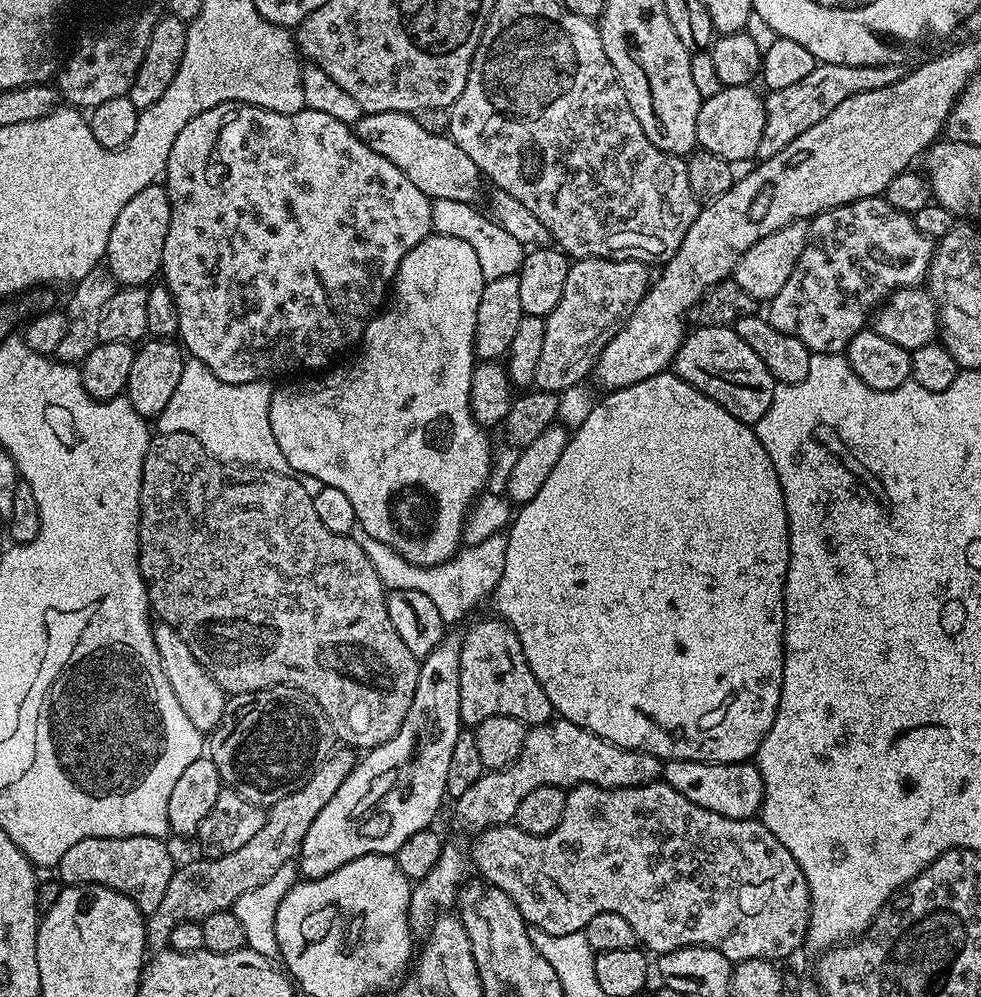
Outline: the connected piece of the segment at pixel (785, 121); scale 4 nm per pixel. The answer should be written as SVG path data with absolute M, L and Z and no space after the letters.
M893 62L875 64L874 66L838 66L837 64L817 63L816 68L802 82L794 82L794 86L786 86L786 90L768 92L764 96L766 110L766 130L762 132L759 155L767 158L786 150L794 138L798 138L814 122L822 122L838 102L846 102L854 94L862 94L866 90L878 90L882 86L890 86L898 82L902 68Z

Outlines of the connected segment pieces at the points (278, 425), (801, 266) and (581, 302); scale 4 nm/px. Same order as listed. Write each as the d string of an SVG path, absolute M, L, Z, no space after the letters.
M428 236L402 258L390 289L388 312L386 308L372 317L364 331L364 339L358 345L358 351L351 357L353 360L349 364L341 363L327 369L323 374L317 375L320 376L317 380L300 380L297 384L273 387L270 398L270 430L274 430L274 442L278 442L278 450L282 450L286 462L290 462L293 473L304 478L318 478L318 482L322 482L324 486L342 490L342 494L346 494L354 506L356 524L364 536L390 546L402 558L424 568L445 564L456 555L462 544L464 520L469 509L485 491L489 477L494 472L494 448L488 445L489 433L476 423L470 410L470 380L478 363L474 350L474 330L478 322L478 302L482 298L485 283L482 266L478 266L478 254L474 254L470 242L462 242L462 238L453 236Z
M883 195L862 198L837 208L828 208L826 211L812 217L808 229L808 242L802 250L800 261L794 266L794 274L790 274L790 278L786 278L786 286L782 286L782 290L778 290L778 294L774 294L774 298L767 301L766 308L768 308L768 312L766 311L766 319L770 322L770 326L774 326L774 330L782 330L782 334L790 334L802 341L811 353L843 353L848 347L850 338L854 338L854 334L865 331L866 321L869 319L870 314L875 312L877 307L883 304L897 288L917 287L927 277L933 251L933 241L929 240L926 234L922 234L916 229L911 215L907 212L900 212L894 206L890 206L890 202L885 200Z
M595 256L585 260L573 259L566 274L566 287L558 306L544 321L546 339L542 342L542 358L538 358L538 374L535 387L541 392L562 393L568 387L587 381L594 361L600 351L618 334L618 330L632 317L632 311L642 302L650 287L649 265L637 260L614 260L607 256Z

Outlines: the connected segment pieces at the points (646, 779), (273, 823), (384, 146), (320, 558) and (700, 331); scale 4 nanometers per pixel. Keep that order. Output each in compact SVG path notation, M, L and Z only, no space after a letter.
M553 718L547 724L528 728L522 754L509 766L485 771L455 801L456 812L464 824L475 830L515 821L518 805L530 790L538 786L558 786L565 790L578 784L596 784L599 788L633 788L654 784L661 779L662 762L654 754L630 750L586 730L569 720Z
M337 747L328 755L326 762L322 762L322 766L318 766L318 770L310 774L308 781L294 790L294 794L271 804L264 817L262 830L258 830L258 834L254 834L254 838L250 838L250 842L245 842L239 850L234 850L234 854L222 854L222 858L213 860L199 858L200 860L192 860L181 868L179 865L172 873L170 886L166 886L166 894L162 897L158 910L147 913L149 945L156 950L163 949L174 926L187 920L199 922L218 910L231 909L242 894L270 882L270 878L286 862L295 861L306 838L306 830L310 830L314 818L322 814L322 806L326 806L326 802L330 802L330 798L338 794L338 786L346 782L357 759L357 753L351 747Z
M369 112L361 115L354 125L354 131L356 137L370 146L370 150L394 162L394 166L398 166L398 170L402 170L402 174L406 174L406 178L410 178L410 182L414 182L414 186L418 186L418 190L422 190L429 200L467 204L479 201L482 173L478 166L474 166L474 158L470 158L462 146L455 144L451 136L423 128L415 115L406 112Z
M162 432L148 441L140 487L140 573L148 587L148 603L155 615L160 615L159 619L181 636L190 653L225 693L257 692L288 684L291 688L302 690L314 698L318 706L322 706L326 718L332 723L332 729L336 731L337 741L356 750L367 750L382 746L382 742L390 742L390 738L398 734L402 722L406 722L410 702L414 702L414 686L418 686L420 660L410 654L406 642L402 642L398 630L394 630L382 578L378 570L374 570L374 562L366 558L363 543L359 539L352 539L351 535L336 534L322 524L314 510L312 495L295 475L283 476L265 468L223 464L207 452L198 438L190 434Z
M722 325L696 326L684 337L678 354L672 359L675 375L681 376L703 396L708 396L742 423L754 426L770 410L777 383L766 370L766 362L738 338L735 327Z

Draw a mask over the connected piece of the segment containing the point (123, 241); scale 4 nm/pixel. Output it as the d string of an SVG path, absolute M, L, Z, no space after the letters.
M160 182L138 190L138 194L122 206L122 214L114 218L114 230L110 230L106 253L106 267L117 285L126 288L148 286L161 275L162 246L170 230L171 209L172 199L168 197L167 187Z

